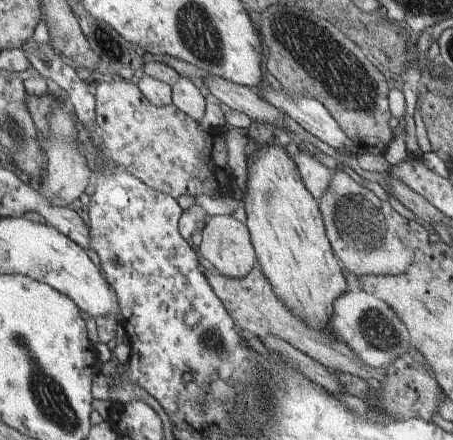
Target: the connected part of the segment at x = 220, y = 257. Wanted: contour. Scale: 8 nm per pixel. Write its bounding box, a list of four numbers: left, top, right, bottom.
[199,215,256,279]

